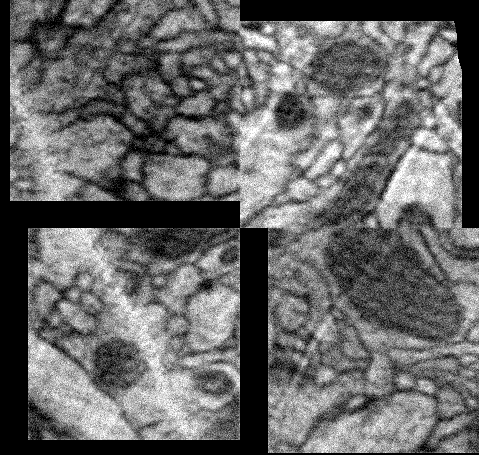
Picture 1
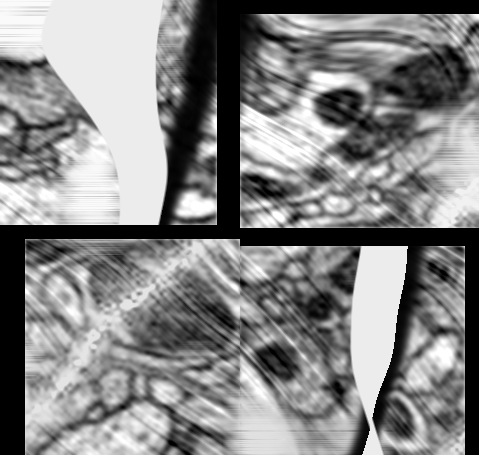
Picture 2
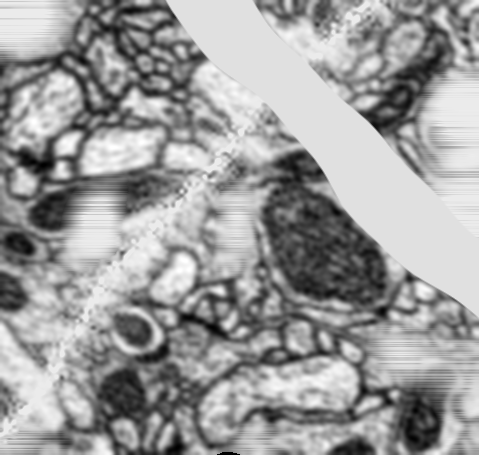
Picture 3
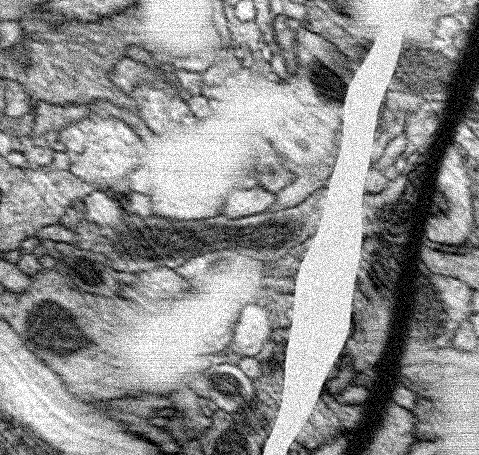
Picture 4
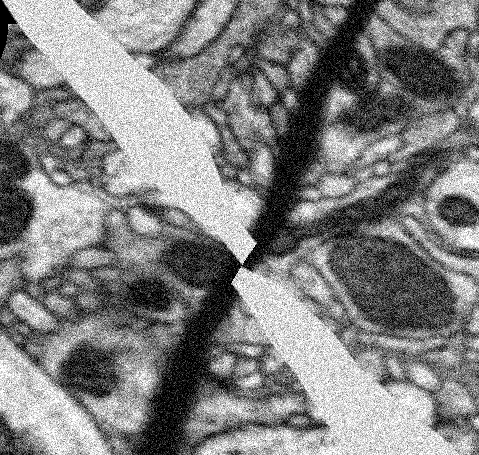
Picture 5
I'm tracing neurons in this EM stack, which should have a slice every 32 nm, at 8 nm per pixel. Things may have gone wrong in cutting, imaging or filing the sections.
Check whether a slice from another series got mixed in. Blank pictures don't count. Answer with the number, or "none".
none

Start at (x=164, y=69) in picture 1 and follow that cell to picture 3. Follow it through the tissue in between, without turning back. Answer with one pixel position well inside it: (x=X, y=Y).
(x=143, y=40)

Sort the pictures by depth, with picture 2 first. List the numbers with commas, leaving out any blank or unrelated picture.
2, 5, 3, 4, 1

